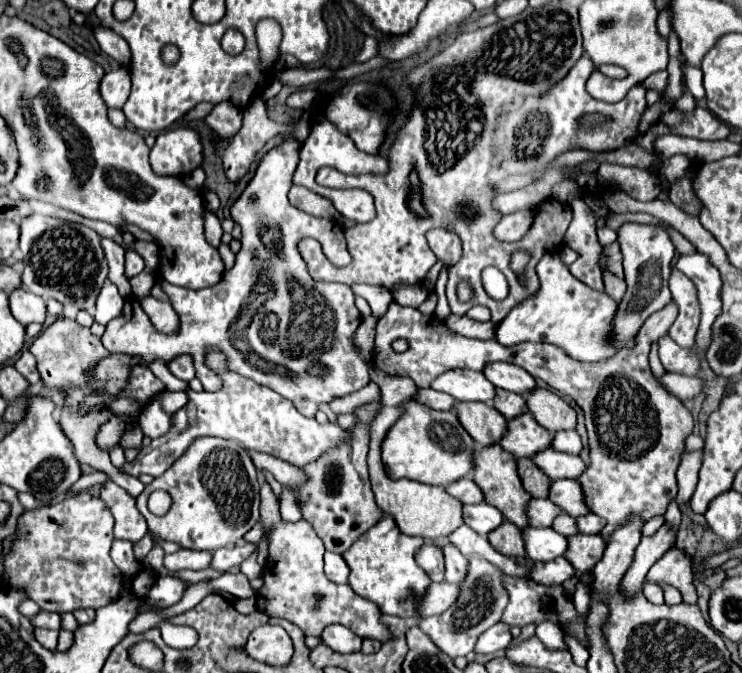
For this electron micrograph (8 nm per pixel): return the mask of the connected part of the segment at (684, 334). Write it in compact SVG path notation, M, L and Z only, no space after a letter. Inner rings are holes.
M674 268L670 276L670 292L674 304L678 306L678 318L670 326L668 336L676 344L692 348L692 344L696 344L696 332L700 324L700 304L696 298L696 288L692 280L688 280L680 270Z

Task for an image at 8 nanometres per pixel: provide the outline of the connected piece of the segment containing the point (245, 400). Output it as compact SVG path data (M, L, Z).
M210 348L206 352L206 362L210 370L218 372L218 376L222 378L222 390L218 392L186 390L190 402L184 408L180 408L176 414L172 414L172 430L152 440L148 448L142 448L136 460L122 468L124 472L132 476L142 476L142 474L160 476L182 456L182 452L188 450L188 444L192 444L192 440L200 436L230 438L230 440L240 442L246 448L272 454L300 468L316 460L324 450L338 444L346 436L346 430L334 424L318 424L314 418L304 418L280 394L272 392L266 386L256 384L254 380L240 376L238 372L232 372L226 364L226 356L218 348Z

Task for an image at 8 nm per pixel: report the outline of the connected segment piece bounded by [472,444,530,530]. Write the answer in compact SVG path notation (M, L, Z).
M490 444L490 446L476 450L472 480L476 480L476 486L480 486L480 490L484 492L484 500L488 504L492 504L494 508L498 508L506 520L510 520L512 524L516 524L522 530L528 526L524 508L526 508L526 502L530 500L530 494L522 488L522 482L516 472L516 458L510 452L502 450L502 446L498 446L498 444Z

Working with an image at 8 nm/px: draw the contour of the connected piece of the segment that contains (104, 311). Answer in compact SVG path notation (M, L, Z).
M106 282L104 288L98 294L96 300L96 312L94 312L94 320L98 324L108 324L110 320L114 320L116 316L120 316L122 308L124 308L124 298L118 292L118 286L114 282Z

